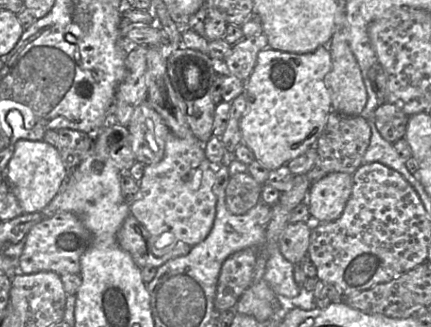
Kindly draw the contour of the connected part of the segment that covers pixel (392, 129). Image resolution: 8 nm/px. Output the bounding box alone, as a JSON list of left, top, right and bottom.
[374,103,409,144]

